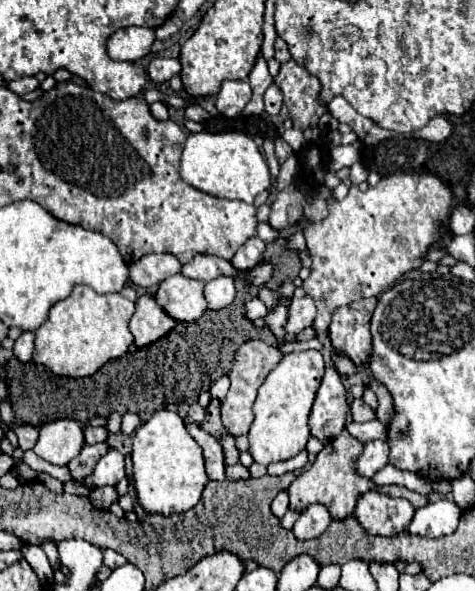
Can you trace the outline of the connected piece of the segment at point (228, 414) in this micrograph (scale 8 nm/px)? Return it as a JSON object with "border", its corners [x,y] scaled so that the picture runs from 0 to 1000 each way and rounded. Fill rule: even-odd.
{"border":[[[524,575],[516,582],[507,582],[507,589],[495,599],[495,616],[491,626],[482,629],[486,640],[486,657],[474,670],[474,677],[465,680],[465,707],[469,707],[469,721],[478,724],[478,731],[486,738],[507,738],[524,731],[524,721],[533,717],[533,680],[541,670],[541,657],[558,646],[562,633],[596,609],[596,596],[583,585],[566,585],[549,575]]]}

